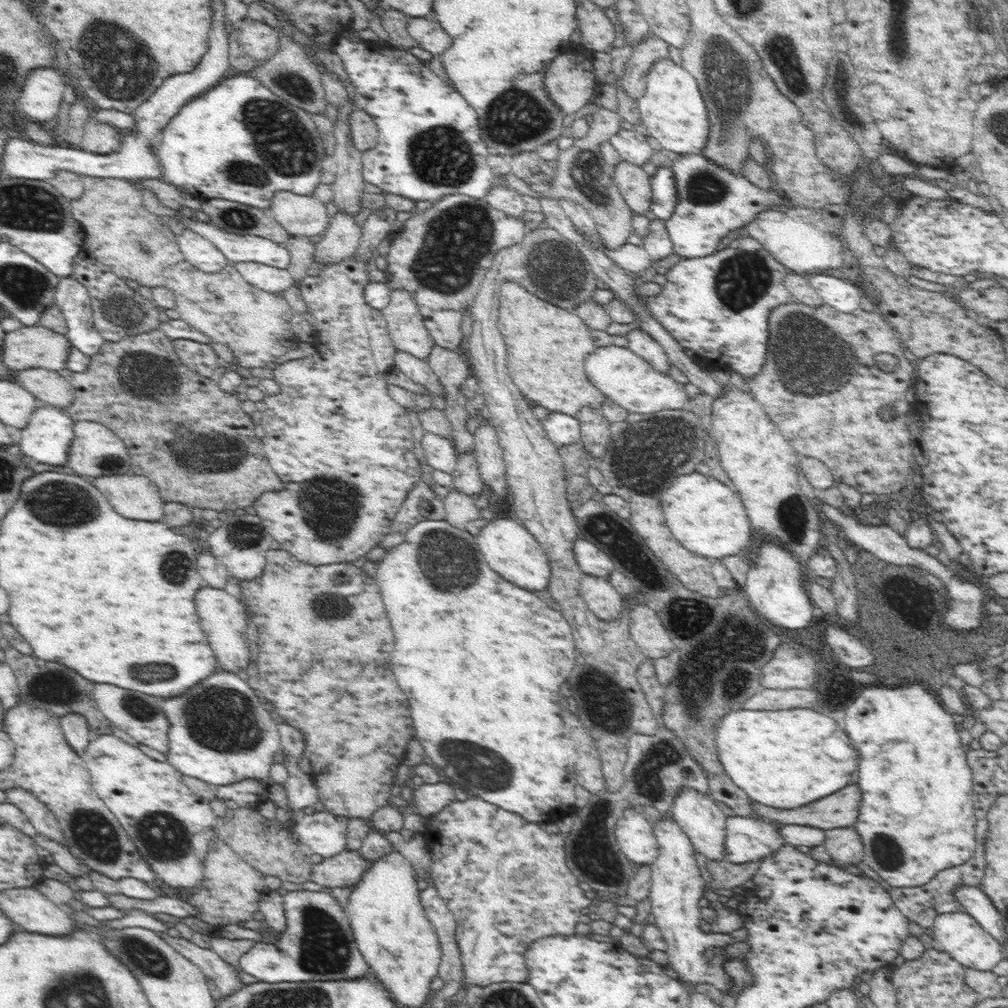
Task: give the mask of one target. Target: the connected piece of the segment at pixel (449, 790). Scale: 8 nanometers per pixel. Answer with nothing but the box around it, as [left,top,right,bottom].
[410,784,456,818]

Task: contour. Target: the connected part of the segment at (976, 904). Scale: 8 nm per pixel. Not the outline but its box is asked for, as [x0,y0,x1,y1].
[952,886,1006,944]

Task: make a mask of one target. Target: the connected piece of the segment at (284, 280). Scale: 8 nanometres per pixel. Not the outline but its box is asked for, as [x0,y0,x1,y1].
[235,263,293,293]

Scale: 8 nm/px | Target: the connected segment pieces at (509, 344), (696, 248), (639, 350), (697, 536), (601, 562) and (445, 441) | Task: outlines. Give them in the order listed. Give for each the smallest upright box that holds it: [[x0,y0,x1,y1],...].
[[499,281,605,417],[664,153,789,259],[626,329,669,374],[660,470,752,561],[573,540,615,578],[421,432,458,474]]

